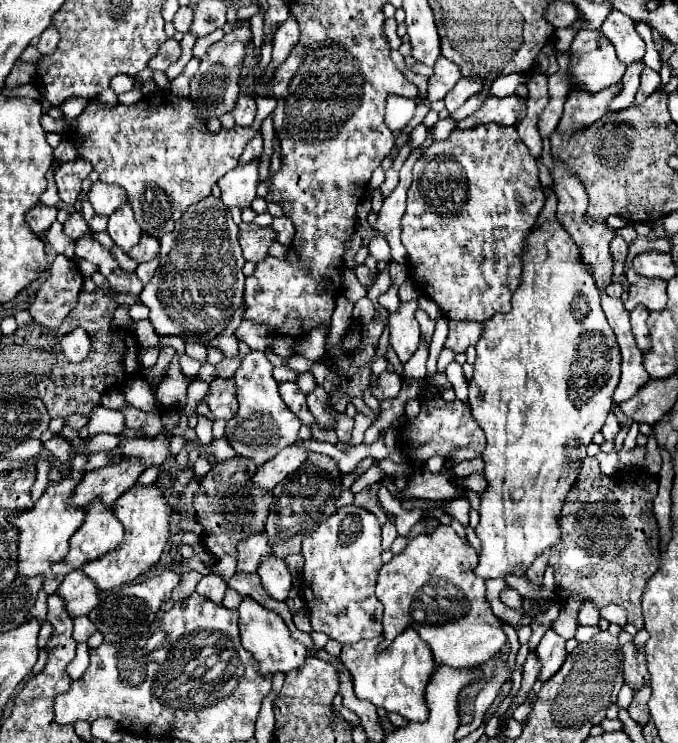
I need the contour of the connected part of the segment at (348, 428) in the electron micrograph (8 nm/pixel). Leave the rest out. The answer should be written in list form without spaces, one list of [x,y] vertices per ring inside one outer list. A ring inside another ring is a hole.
[[[332,412],[334,418],[336,418],[336,434],[338,434],[338,442],[348,442],[348,438],[352,438],[352,426],[354,426],[354,420],[348,418],[346,414],[338,414],[338,412]]]

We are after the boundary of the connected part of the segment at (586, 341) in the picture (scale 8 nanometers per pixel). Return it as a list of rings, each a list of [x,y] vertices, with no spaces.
[[[558,220],[542,224],[540,230],[532,230],[526,238],[526,254],[524,254],[524,268],[522,268],[522,282],[512,294],[512,310],[502,316],[492,316],[490,320],[482,322],[482,336],[476,344],[478,358],[474,362],[474,376],[470,380],[470,410],[472,418],[478,422],[478,426],[484,430],[486,436],[486,450],[482,452],[482,458],[486,462],[484,476],[488,482],[486,492],[482,494],[480,504],[480,522],[476,526],[476,534],[482,540],[482,552],[480,552],[480,564],[476,568],[476,576],[488,580],[488,578],[504,578],[506,574],[518,574],[524,576],[526,568],[534,562],[538,554],[552,548],[556,542],[560,542],[560,528],[558,528],[558,516],[564,506],[564,498],[570,490],[570,486],[576,482],[580,466],[586,458],[586,446],[592,442],[592,436],[602,430],[606,416],[612,410],[612,394],[616,388],[616,382],[620,380],[620,350],[616,344],[616,336],[612,328],[606,322],[606,316],[600,306],[600,292],[596,290],[594,278],[588,274],[584,266],[578,262],[578,248],[572,242],[570,234],[564,230],[564,226]]]

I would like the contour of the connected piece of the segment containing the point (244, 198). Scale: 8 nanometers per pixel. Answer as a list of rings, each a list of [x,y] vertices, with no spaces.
[[[248,162],[246,166],[236,166],[218,180],[220,198],[228,208],[230,206],[246,208],[252,204],[258,186],[258,166],[260,162]]]

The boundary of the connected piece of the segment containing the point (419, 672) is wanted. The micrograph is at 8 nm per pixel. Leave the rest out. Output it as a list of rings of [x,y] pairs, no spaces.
[[[416,630],[402,632],[384,652],[376,652],[376,644],[382,636],[372,640],[360,640],[356,644],[346,644],[342,648],[340,660],[348,666],[352,676],[354,694],[360,700],[372,702],[376,708],[384,708],[386,712],[396,712],[406,720],[426,720],[428,706],[426,706],[426,686],[436,670],[428,644],[418,636]]]

